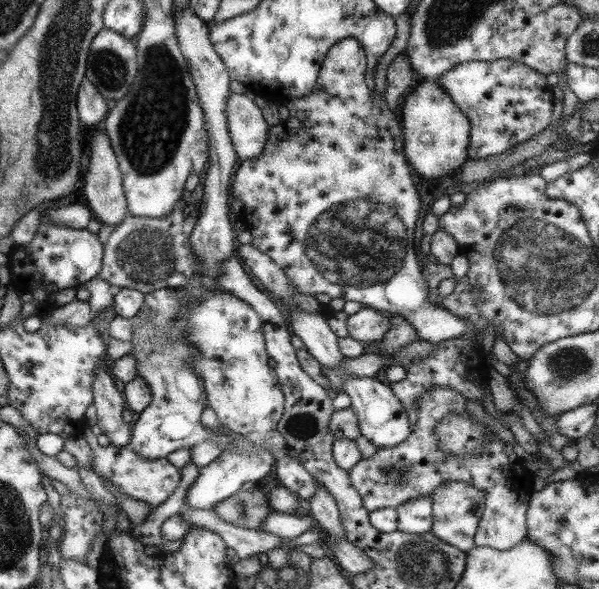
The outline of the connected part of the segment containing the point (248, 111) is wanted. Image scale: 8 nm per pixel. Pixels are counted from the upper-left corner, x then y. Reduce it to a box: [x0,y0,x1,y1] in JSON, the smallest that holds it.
[226,92,269,160]

